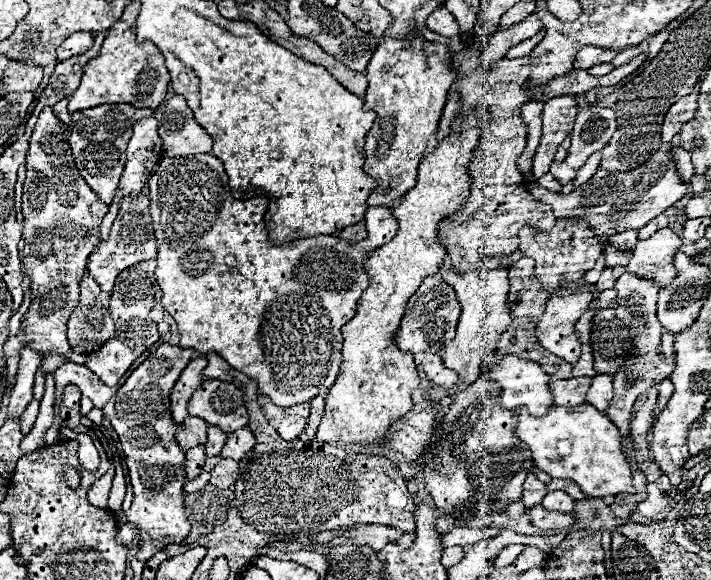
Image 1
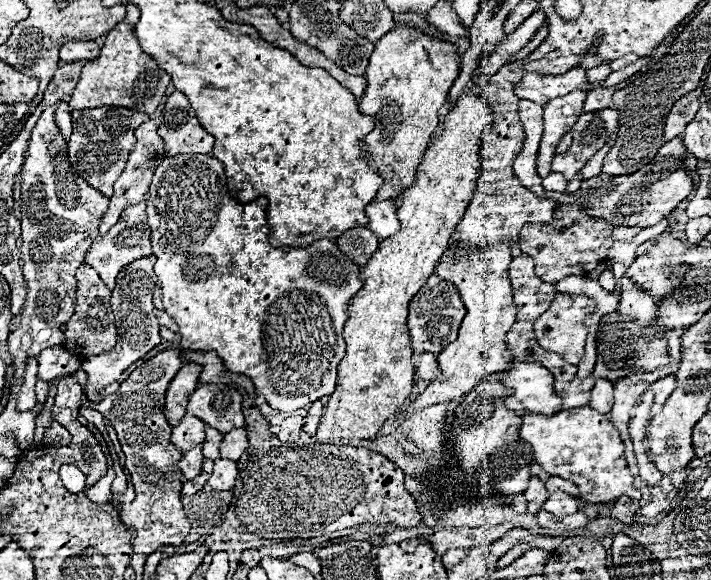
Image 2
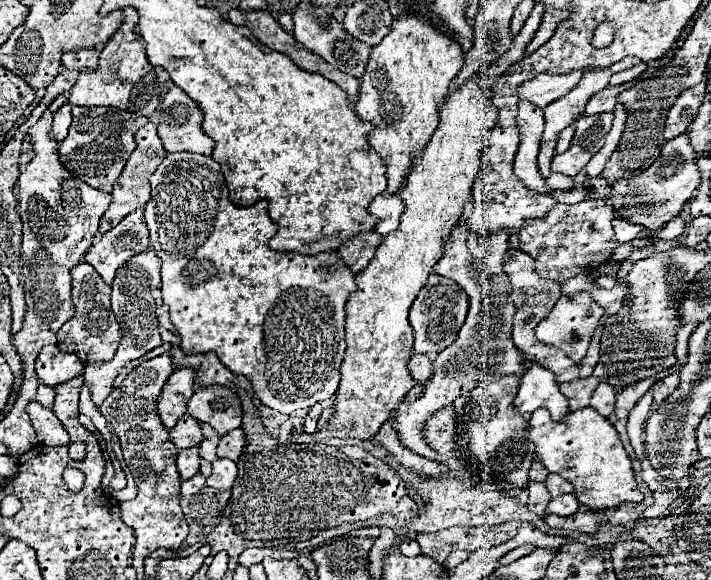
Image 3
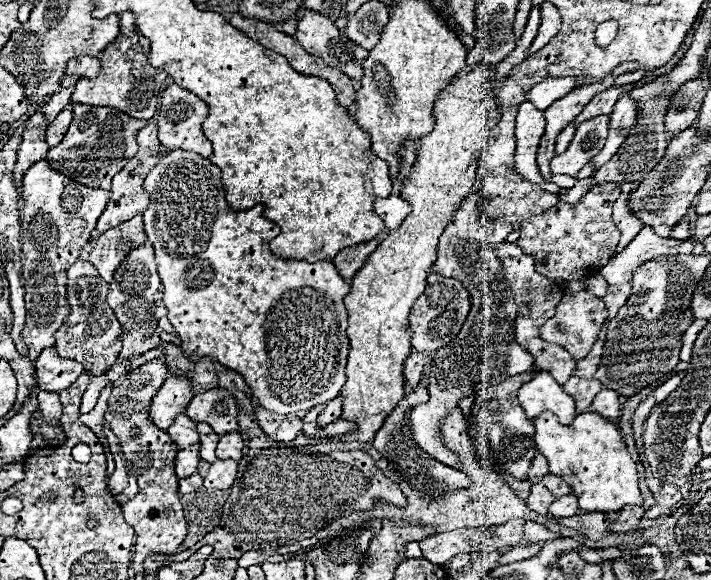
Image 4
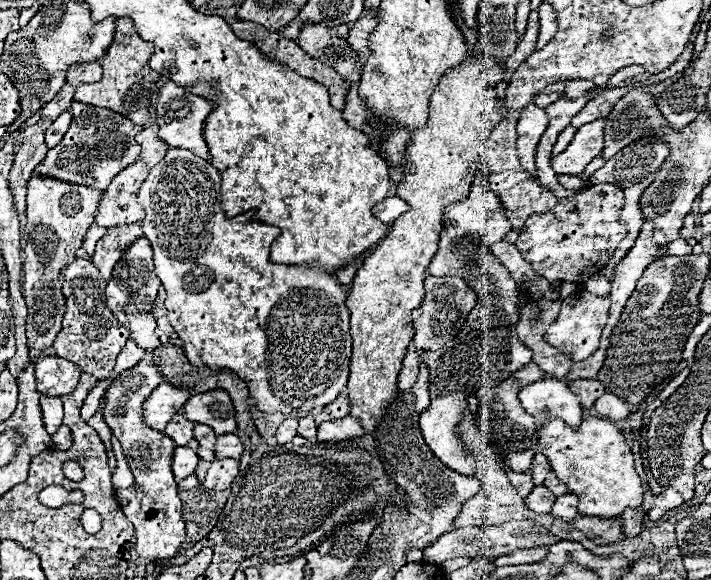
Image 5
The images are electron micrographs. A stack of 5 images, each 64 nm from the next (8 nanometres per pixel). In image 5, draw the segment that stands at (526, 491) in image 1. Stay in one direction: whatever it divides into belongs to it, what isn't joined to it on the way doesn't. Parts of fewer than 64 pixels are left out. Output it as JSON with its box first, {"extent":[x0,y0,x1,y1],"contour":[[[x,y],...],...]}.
{"extent":[526,486,556,514],"contour":[[[534,486],[534,490],[526,496],[526,506],[538,514],[550,514],[556,496],[546,486]]]}

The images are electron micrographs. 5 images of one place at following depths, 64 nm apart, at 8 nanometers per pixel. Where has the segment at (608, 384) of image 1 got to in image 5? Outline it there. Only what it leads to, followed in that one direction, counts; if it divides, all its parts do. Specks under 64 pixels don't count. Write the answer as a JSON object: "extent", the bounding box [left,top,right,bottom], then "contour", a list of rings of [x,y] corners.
{"extent":[594,392,630,422],"contour":[[[604,392],[596,402],[594,402],[594,408],[600,416],[606,416],[608,420],[616,422],[616,420],[624,420],[628,414],[630,414],[630,406],[618,398],[616,394],[612,392]]]}

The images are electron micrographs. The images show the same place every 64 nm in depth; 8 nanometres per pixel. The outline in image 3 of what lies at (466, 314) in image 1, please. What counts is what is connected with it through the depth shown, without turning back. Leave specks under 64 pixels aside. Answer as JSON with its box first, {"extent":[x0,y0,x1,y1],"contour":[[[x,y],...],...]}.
{"extent":[396,218,524,460],"contour":[[[464,218],[454,226],[450,240],[442,248],[442,258],[434,266],[434,274],[452,278],[460,284],[460,288],[468,294],[468,316],[458,332],[456,342],[438,352],[438,358],[432,364],[432,378],[426,384],[424,394],[410,402],[408,410],[396,418],[396,430],[400,442],[408,446],[408,450],[438,460],[440,456],[424,442],[420,434],[420,426],[428,420],[430,414],[440,410],[446,404],[452,404],[458,396],[466,396],[470,390],[478,386],[482,380],[502,378],[508,374],[520,374],[524,370],[524,358],[516,350],[510,340],[512,320],[516,314],[516,306],[510,300],[510,282],[504,274],[504,262],[508,258],[508,234],[498,232],[492,236],[476,236],[468,234]]]}

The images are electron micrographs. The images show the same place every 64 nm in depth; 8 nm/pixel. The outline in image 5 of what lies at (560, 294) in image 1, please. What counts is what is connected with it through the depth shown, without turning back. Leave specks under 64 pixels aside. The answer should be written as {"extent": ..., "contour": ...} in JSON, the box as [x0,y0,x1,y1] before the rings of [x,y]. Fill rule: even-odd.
{"extent":[518,184,626,360],"contour":[[[594,184],[582,192],[578,192],[574,198],[562,198],[556,202],[556,206],[544,214],[532,214],[518,236],[518,250],[524,254],[528,262],[532,262],[534,270],[548,278],[550,282],[574,282],[582,284],[588,278],[592,278],[596,272],[600,272],[606,262],[612,258],[618,242],[626,236],[626,228],[618,222],[618,210],[622,206],[622,188],[614,184]],[[586,290],[582,292],[576,292],[574,296],[562,300],[562,308],[560,308],[560,314],[558,318],[548,326],[544,338],[548,344],[556,346],[558,350],[562,350],[564,354],[572,356],[572,360],[584,360],[588,358],[596,348],[598,348],[598,342],[600,342],[600,334],[608,322],[608,310],[610,310],[610,300],[608,296],[594,296]]]}

